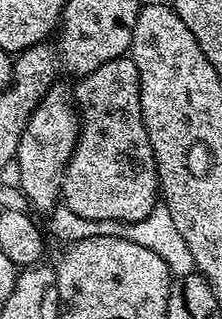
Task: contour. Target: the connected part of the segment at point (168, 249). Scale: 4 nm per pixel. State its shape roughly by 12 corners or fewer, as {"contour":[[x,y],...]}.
{"contour":[[165,203],[134,223],[85,220],[64,204],[50,228],[63,243],[116,236],[156,252],[171,275],[195,271]]}

